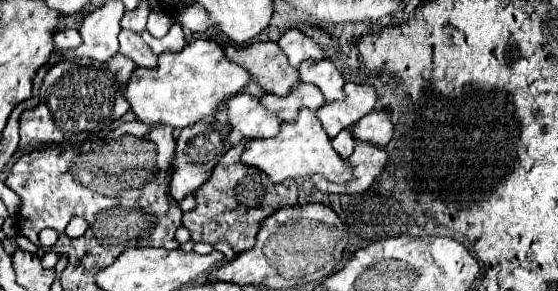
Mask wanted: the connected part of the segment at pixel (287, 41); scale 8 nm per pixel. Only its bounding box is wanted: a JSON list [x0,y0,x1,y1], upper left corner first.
[277,29,323,67]

